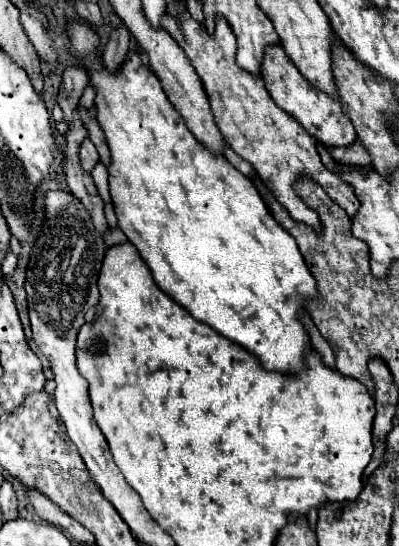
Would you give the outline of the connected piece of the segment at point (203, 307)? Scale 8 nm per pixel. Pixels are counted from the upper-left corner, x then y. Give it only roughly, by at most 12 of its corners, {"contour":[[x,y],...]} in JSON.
{"contour":[[136,50],[96,90],[118,228],[196,320],[298,372],[316,282]]}

